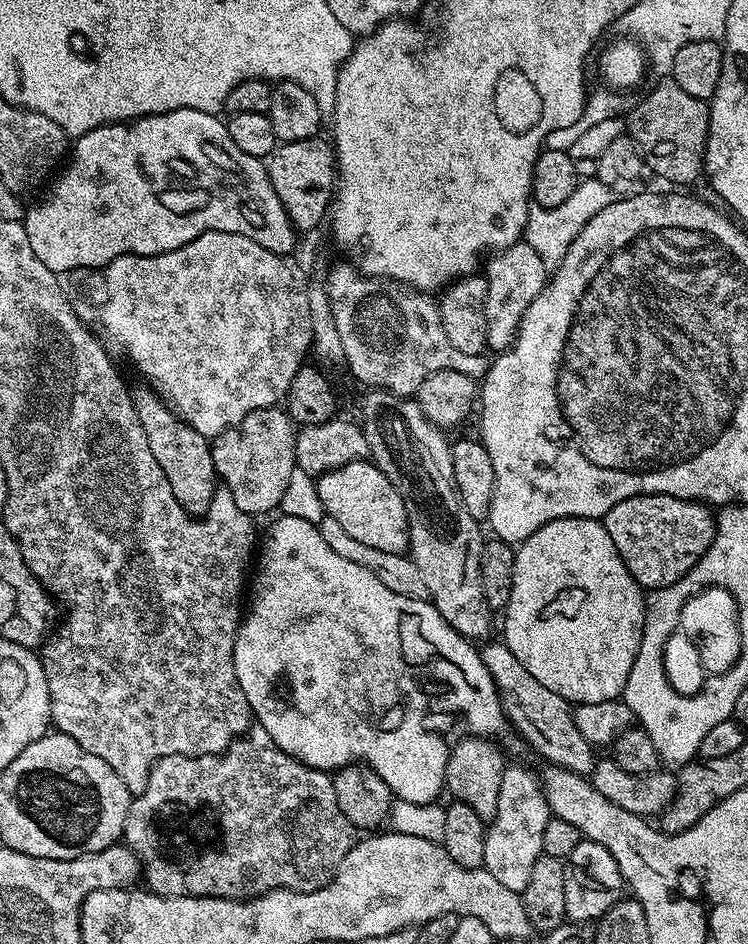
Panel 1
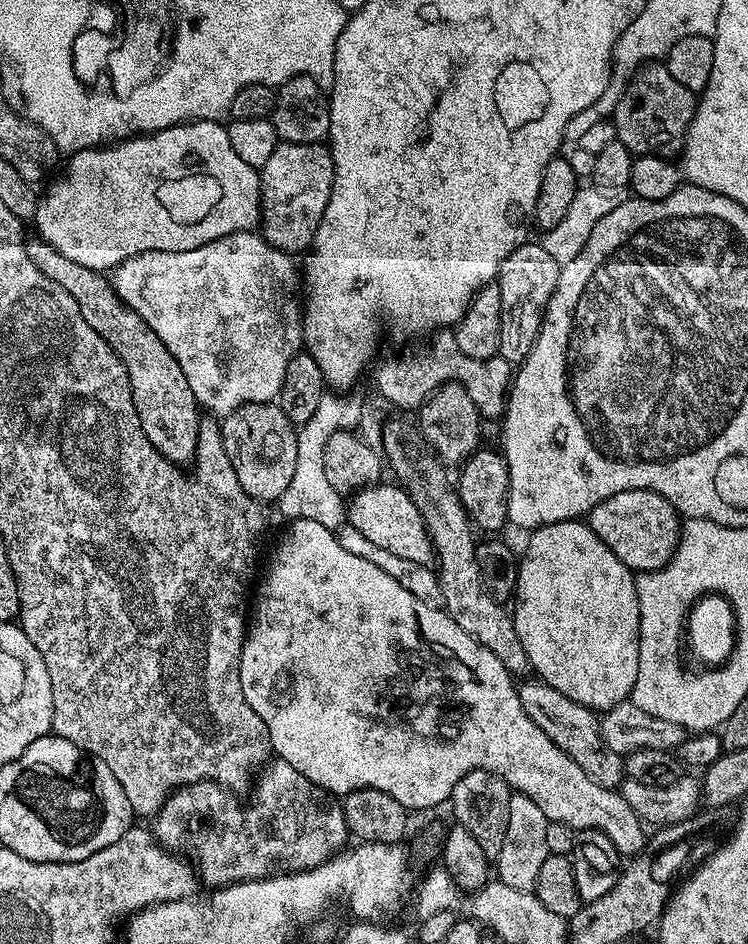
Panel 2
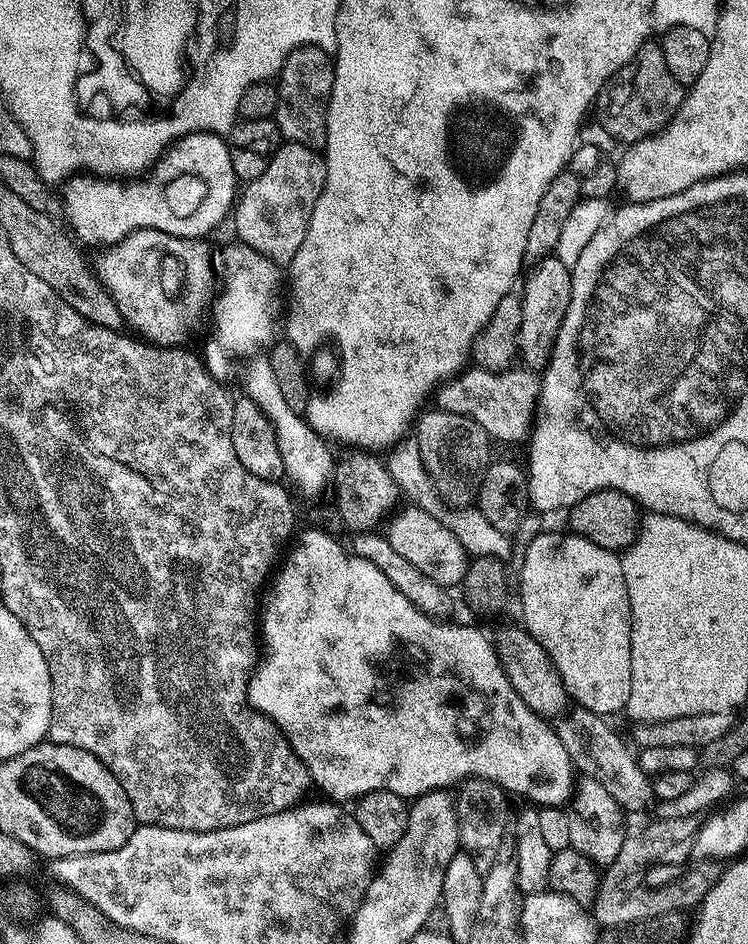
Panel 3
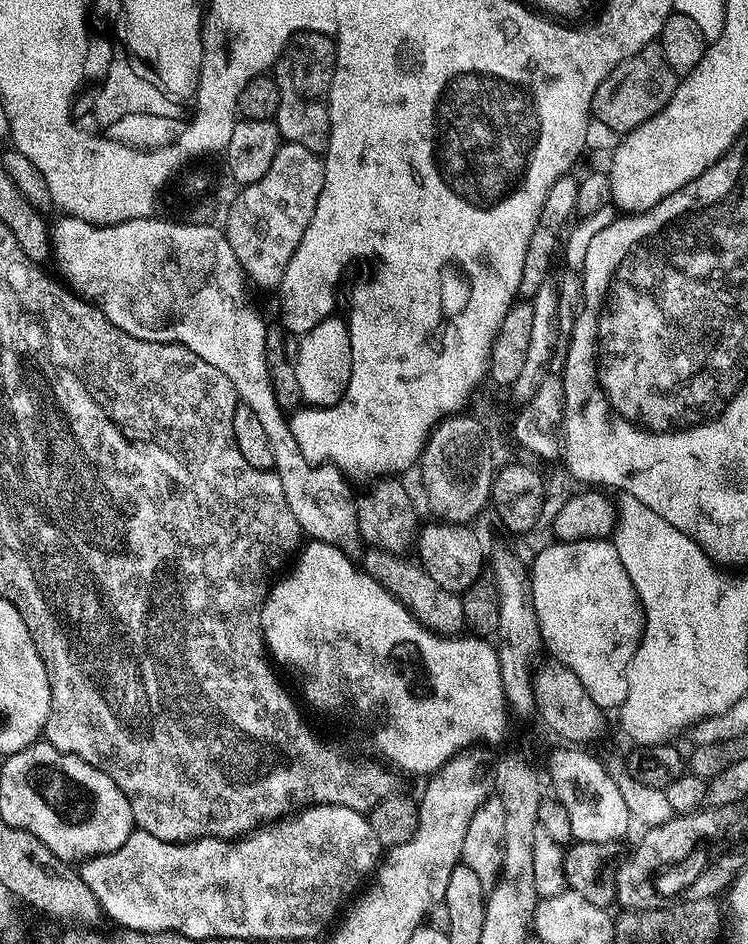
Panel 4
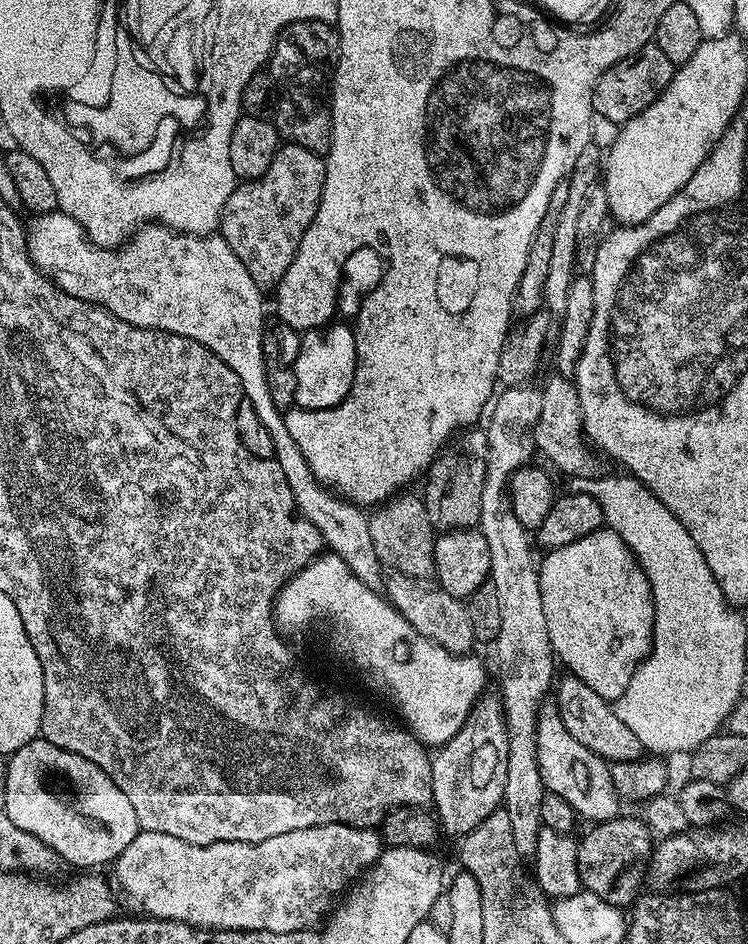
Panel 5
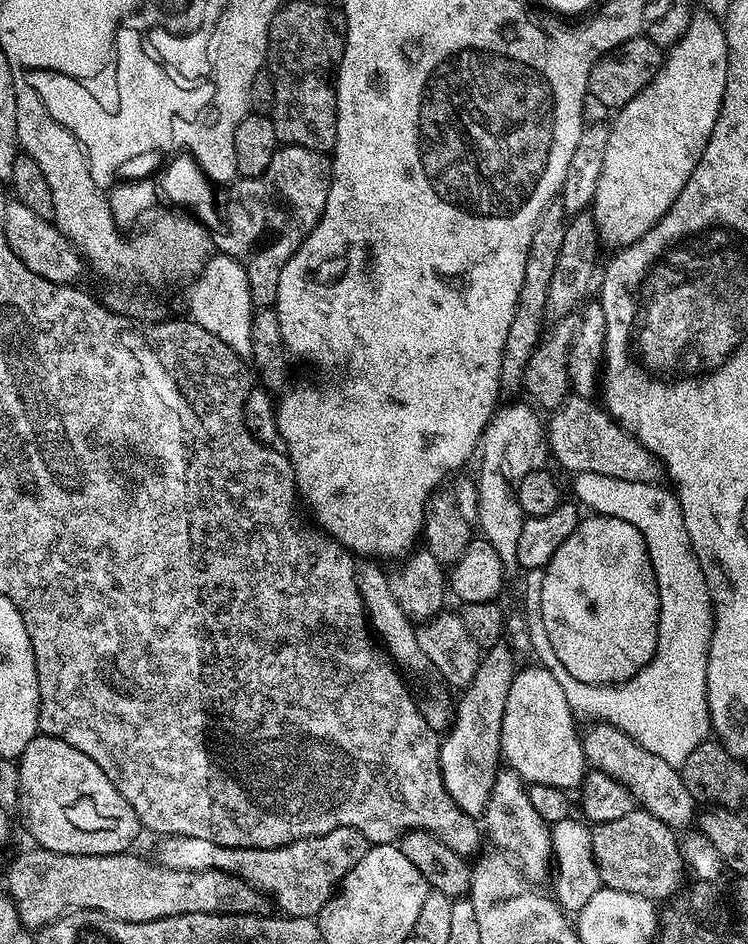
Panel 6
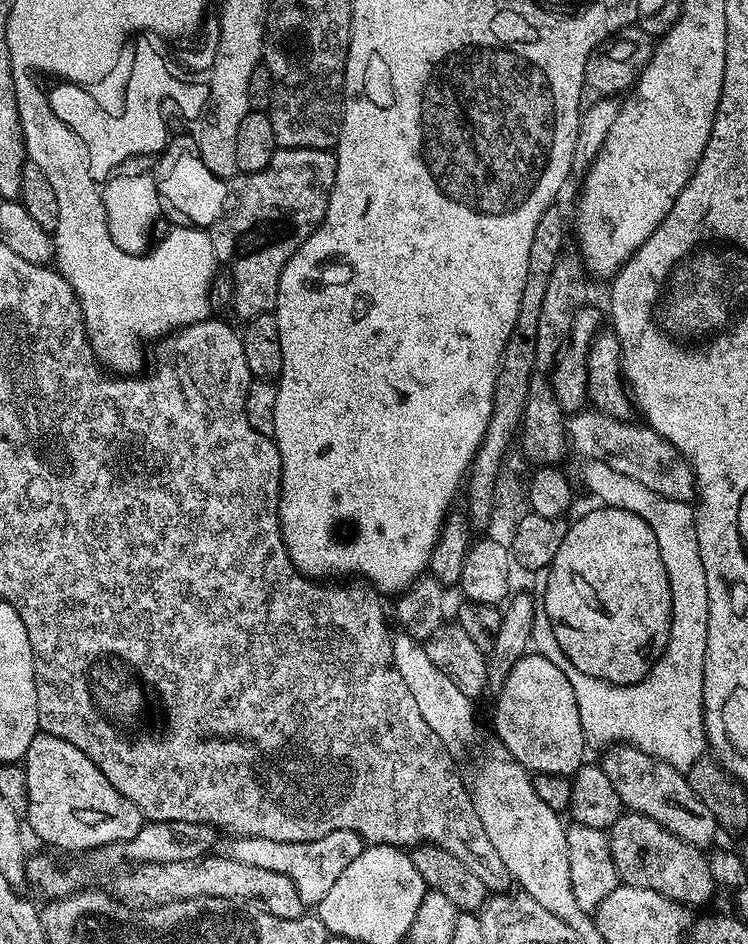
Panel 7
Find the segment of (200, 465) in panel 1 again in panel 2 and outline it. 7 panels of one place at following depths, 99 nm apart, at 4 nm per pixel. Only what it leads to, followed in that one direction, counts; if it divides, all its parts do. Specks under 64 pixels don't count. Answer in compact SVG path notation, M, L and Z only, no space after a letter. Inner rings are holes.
M39 238L27 241L28 253L34 266L50 278L74 302L78 302L78 310L82 318L118 354L126 366L126 374L130 378L134 406L138 410L138 418L142 422L142 430L146 438L164 455L169 462L177 466L188 466L195 461L198 446L198 430L202 419L202 409L194 398L194 390L190 390L190 382L186 382L186 374L182 374L182 366L166 350L166 346L146 326L146 322L134 310L130 310L116 296L111 279L103 272L95 272L86 266L78 266L78 262L70 262L70 258L58 254L54 246Z

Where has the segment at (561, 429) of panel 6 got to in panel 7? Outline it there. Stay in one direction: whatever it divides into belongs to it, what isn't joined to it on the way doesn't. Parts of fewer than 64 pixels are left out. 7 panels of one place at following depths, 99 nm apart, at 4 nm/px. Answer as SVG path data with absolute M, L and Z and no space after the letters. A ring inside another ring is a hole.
M581 410L569 415L566 427L571 451L584 456L585 461L606 462L610 470L618 470L618 474L626 474L626 478L642 482L642 486L654 490L654 494L662 494L671 500L691 501L694 496L694 481L692 467L687 460L669 440L663 440L653 428L632 423L616 420L599 410Z

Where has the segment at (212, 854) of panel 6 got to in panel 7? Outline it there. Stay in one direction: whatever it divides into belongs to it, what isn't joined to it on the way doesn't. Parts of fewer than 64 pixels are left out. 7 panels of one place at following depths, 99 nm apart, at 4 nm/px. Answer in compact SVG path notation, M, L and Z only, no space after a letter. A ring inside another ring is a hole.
M334 830L317 840L310 842L274 842L273 840L259 841L256 849L248 842L241 843L237 852L234 852L235 859L245 860L248 864L262 866L266 870L274 870L278 874L286 874L294 882L302 902L306 906L315 906L326 898L326 890L334 886L342 870L358 858L358 854L366 846L365 841L360 839L359 834L354 830ZM249 844L249 845L248 845Z

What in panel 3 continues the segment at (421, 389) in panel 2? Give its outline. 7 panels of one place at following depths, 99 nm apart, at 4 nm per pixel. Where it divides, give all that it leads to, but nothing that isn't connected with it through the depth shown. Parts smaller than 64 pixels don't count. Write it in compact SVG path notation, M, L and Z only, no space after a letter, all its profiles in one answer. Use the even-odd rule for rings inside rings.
M475 366L467 367L437 389L435 405L439 411L470 417L486 430L489 439L497 443L521 443L528 438L534 423L540 379L537 373L520 367L514 366L500 372Z

